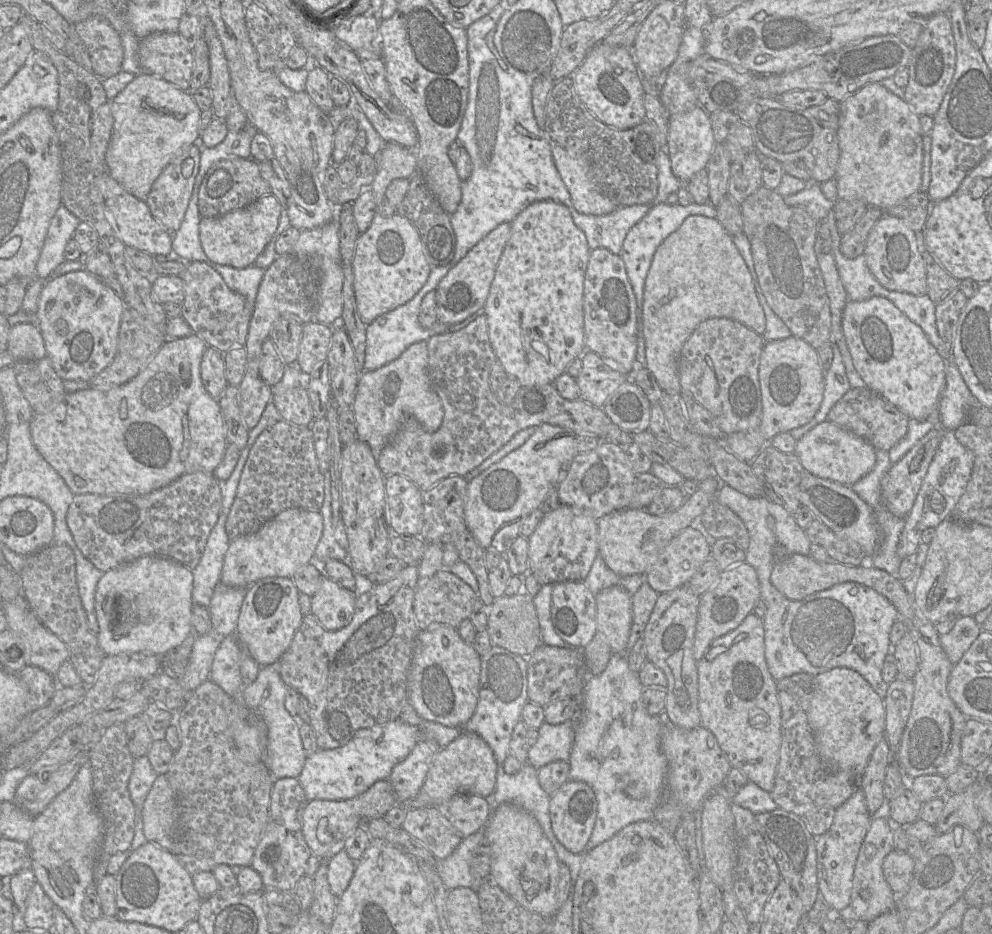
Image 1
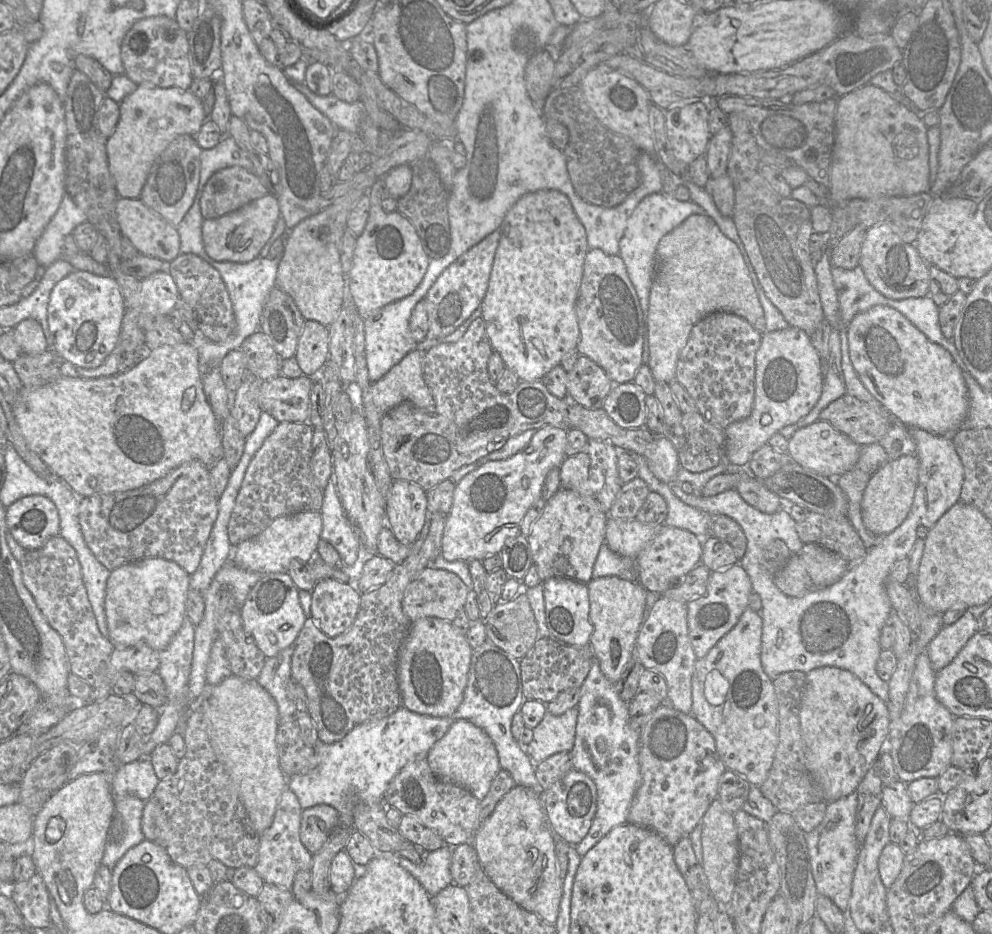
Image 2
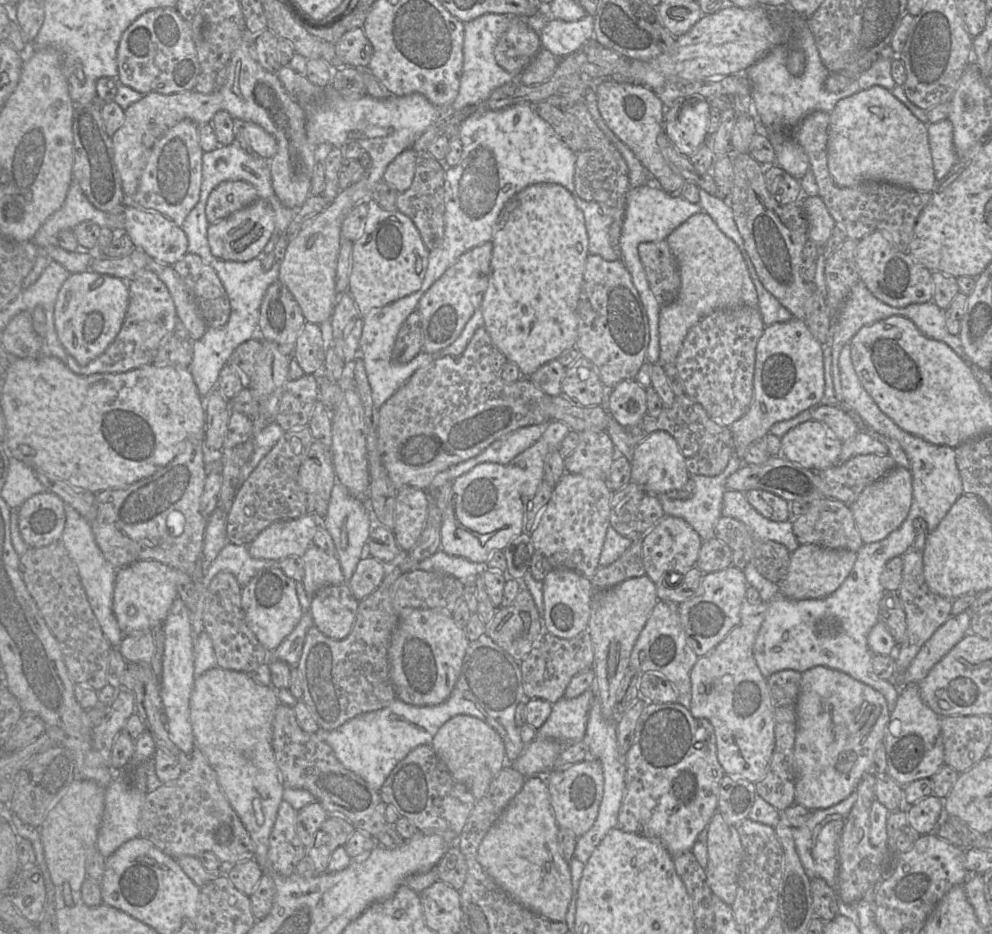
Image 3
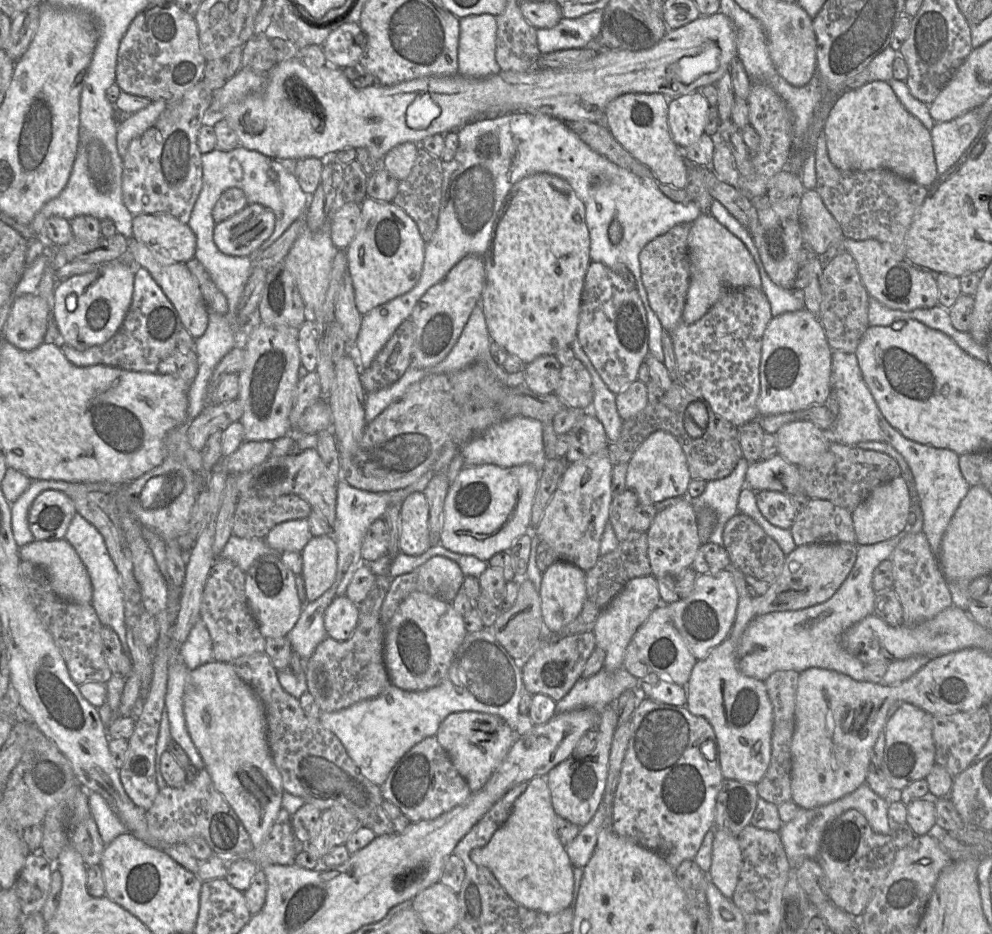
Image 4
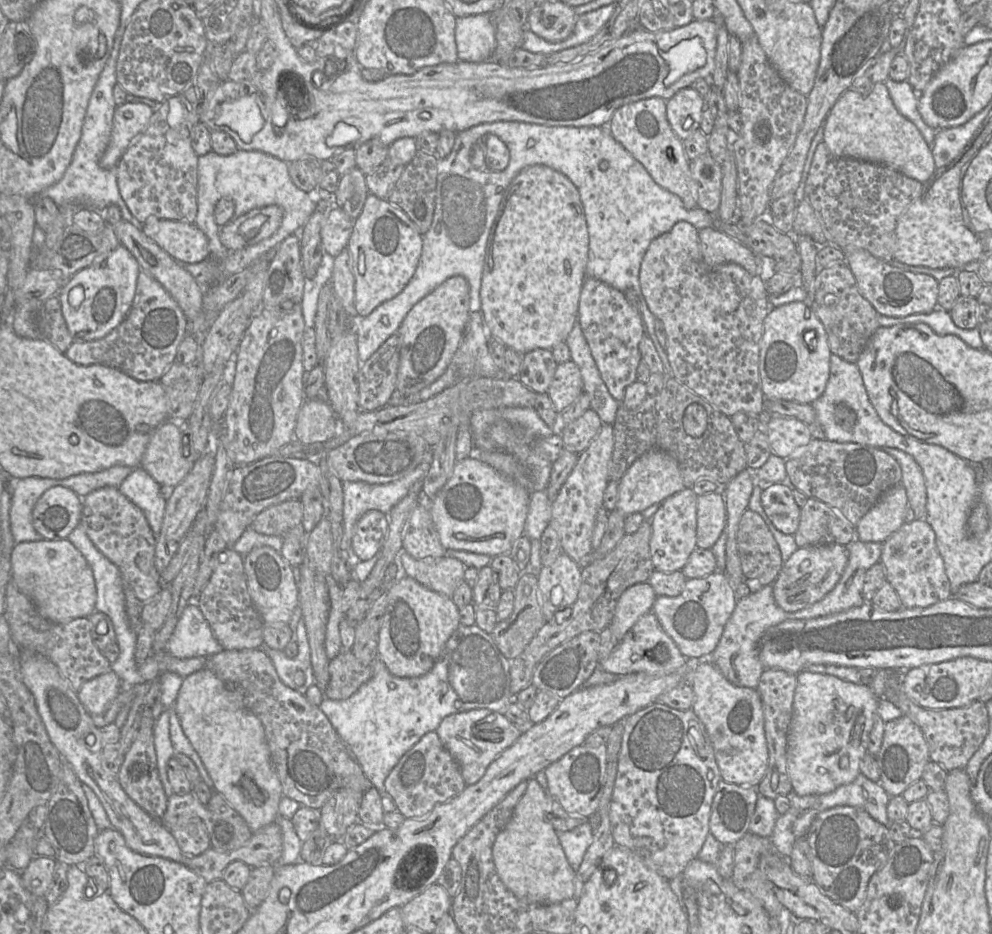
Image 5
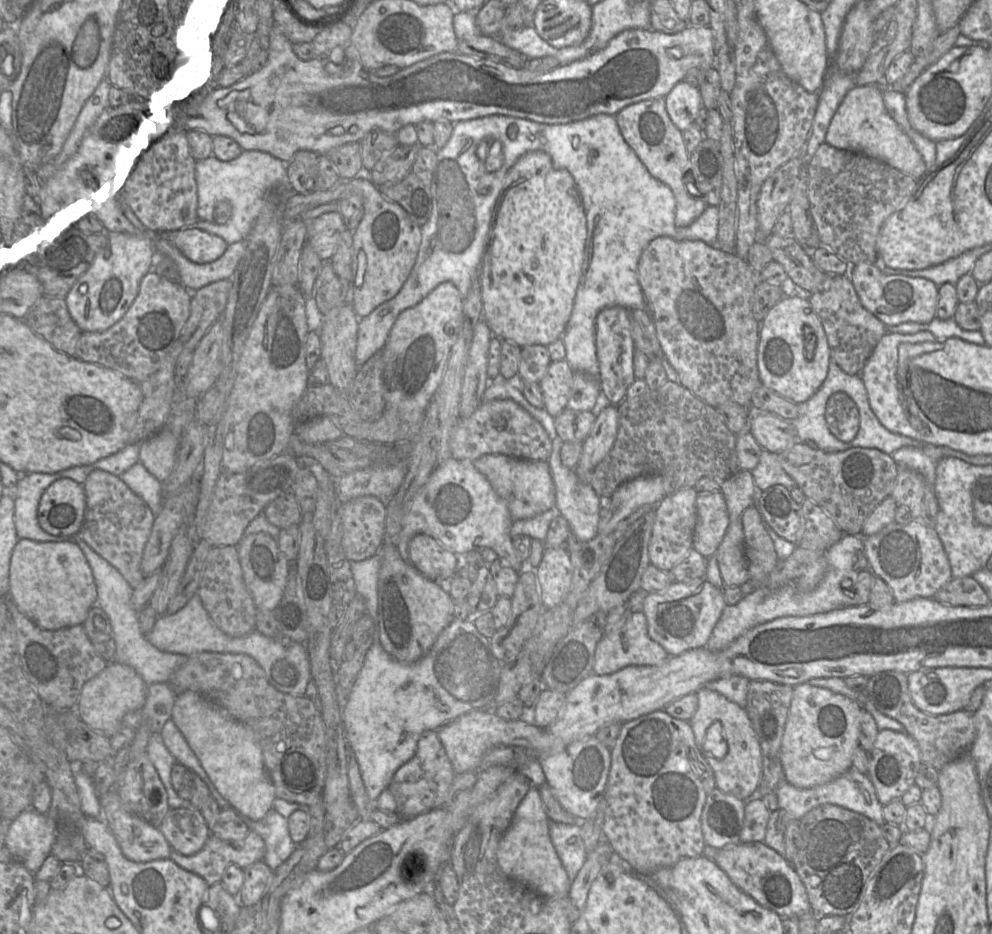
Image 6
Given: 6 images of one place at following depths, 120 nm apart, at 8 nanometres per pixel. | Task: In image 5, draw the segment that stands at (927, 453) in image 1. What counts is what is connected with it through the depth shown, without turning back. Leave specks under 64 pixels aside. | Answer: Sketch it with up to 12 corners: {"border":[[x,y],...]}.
{"border":[[900,483],[860,519],[856,539],[883,543],[905,523]]}

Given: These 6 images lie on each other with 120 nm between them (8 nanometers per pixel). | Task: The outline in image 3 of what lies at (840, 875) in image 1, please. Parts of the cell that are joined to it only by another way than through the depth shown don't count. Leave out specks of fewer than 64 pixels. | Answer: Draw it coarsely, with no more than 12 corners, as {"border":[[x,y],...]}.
{"border":[[857,801],[813,810],[793,828],[808,878],[837,893],[838,845]]}

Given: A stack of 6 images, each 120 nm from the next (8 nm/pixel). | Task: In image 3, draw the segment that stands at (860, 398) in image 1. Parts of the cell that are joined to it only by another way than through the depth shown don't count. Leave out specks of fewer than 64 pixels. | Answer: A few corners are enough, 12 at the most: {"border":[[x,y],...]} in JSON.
{"border":[[820,404],[811,420],[826,424],[841,442],[860,432],[839,405]]}

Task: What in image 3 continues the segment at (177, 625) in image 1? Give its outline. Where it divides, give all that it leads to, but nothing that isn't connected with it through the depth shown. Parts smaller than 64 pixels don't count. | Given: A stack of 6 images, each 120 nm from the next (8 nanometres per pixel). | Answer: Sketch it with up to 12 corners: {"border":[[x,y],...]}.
{"border":[[156,560],[117,569],[113,612],[123,634],[163,625],[176,569]]}

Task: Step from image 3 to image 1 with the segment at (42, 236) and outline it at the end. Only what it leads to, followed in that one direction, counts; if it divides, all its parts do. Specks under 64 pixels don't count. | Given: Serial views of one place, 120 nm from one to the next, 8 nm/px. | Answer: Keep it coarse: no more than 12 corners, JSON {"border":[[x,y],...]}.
{"border":[[63,204],[50,221],[36,276],[50,279],[81,220]]}

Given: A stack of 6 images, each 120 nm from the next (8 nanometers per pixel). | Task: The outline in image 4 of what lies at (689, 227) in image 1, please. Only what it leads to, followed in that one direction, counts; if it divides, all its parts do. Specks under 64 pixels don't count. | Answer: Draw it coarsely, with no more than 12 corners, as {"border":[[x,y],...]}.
{"border":[[710,213],[691,223],[682,319],[761,289],[746,246]]}

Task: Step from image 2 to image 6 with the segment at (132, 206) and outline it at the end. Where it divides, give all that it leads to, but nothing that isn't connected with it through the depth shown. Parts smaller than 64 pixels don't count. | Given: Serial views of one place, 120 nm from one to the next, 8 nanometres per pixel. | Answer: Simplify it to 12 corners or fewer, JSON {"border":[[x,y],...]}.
{"border":[[193,227],[160,233],[198,264],[218,259],[221,237]]}

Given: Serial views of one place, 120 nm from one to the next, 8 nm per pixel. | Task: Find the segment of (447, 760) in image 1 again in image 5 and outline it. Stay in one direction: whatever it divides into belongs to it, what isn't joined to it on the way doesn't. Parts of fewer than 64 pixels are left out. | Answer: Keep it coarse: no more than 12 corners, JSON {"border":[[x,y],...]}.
{"border":[[471,709],[436,733],[466,785],[522,734],[503,714]]}

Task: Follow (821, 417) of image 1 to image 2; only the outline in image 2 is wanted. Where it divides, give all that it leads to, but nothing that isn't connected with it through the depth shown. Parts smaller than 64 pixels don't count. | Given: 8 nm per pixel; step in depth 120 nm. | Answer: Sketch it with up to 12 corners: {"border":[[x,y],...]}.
{"border":[[839,330],[829,338],[820,399],[812,410],[779,433],[786,439],[817,420],[831,402],[847,393],[841,366]]}

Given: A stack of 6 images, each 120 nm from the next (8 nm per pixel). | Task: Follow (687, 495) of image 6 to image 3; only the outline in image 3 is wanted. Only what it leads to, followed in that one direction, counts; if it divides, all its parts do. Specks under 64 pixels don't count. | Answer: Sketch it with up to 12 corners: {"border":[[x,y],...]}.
{"border":[[665,515],[642,536],[655,584],[696,566],[702,539]]}

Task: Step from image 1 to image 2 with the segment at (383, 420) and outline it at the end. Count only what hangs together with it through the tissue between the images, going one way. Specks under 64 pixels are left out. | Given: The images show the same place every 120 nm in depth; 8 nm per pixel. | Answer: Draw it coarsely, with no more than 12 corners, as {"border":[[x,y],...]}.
{"border":[[414,349],[362,391],[382,416],[404,401],[427,413],[435,400]]}

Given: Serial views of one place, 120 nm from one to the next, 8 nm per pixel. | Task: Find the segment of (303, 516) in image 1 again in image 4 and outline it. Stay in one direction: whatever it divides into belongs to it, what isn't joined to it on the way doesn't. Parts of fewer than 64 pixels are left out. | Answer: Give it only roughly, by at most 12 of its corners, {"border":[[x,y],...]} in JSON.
{"border":[[308,518],[276,525],[264,539],[273,549],[302,552]]}

